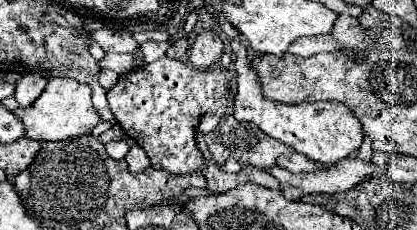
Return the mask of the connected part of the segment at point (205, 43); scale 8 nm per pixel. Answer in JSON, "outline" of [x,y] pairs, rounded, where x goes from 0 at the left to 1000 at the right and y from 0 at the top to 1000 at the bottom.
{"outline":[[[487,135],[463,170],[453,204],[453,283],[468,300],[501,300],[525,265],[535,230],[535,187],[511,135]]]}

